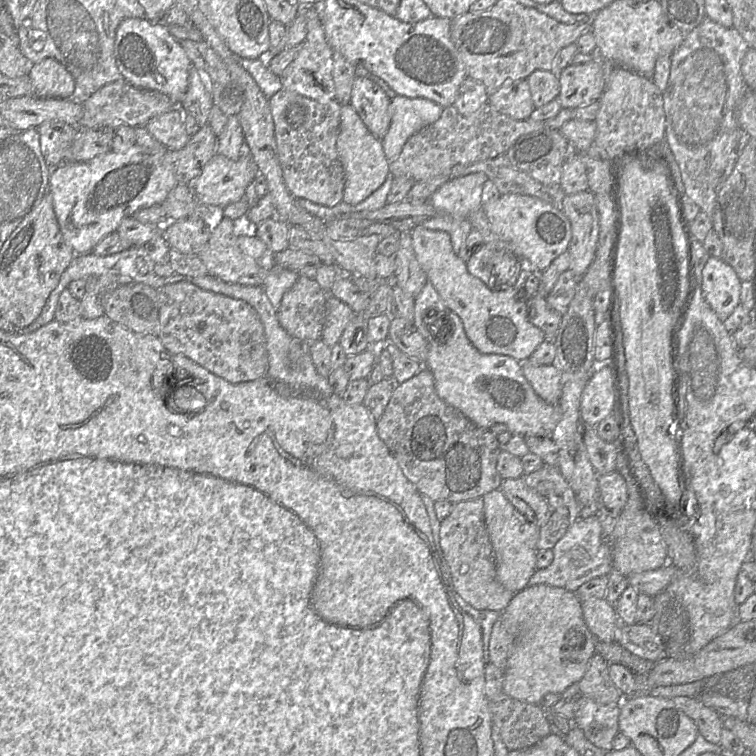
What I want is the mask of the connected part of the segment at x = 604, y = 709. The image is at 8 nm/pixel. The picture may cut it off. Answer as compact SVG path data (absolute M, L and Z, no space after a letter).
M581 695L576 702L576 711L573 724L581 729L592 744L604 751L612 751L612 742L619 732L618 718L620 713L619 704L604 705L591 698Z

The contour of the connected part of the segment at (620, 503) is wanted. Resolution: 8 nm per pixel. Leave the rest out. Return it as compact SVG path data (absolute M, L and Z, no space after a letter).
M615 470L598 476L600 503L603 510L618 516L628 500L628 488L625 479Z

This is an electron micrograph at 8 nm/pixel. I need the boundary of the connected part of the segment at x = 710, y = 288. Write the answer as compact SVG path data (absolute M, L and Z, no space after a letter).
M711 257L702 270L702 292L720 320L725 320L740 304L742 281L722 258Z

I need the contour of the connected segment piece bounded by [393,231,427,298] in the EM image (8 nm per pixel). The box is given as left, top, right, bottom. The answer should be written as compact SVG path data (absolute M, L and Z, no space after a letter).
M399 231L399 248L396 253L394 284L415 298L427 282L427 277L416 259L410 231Z

